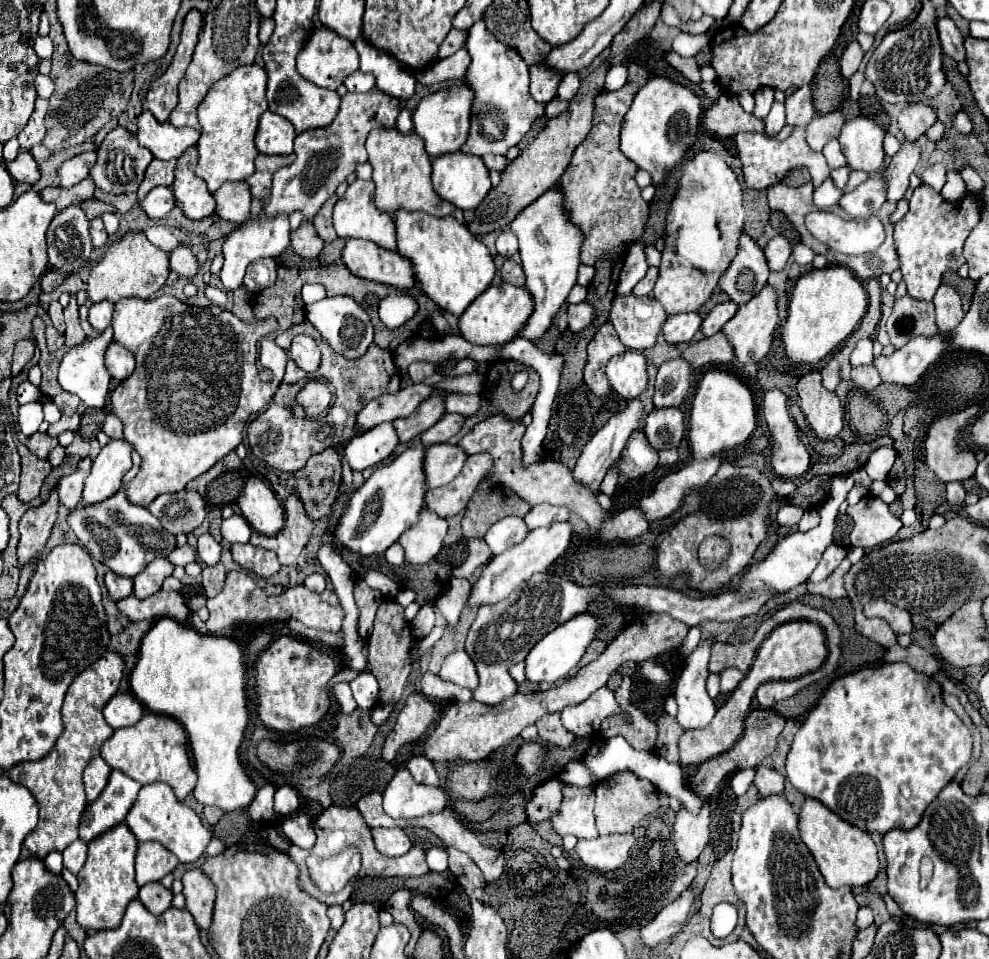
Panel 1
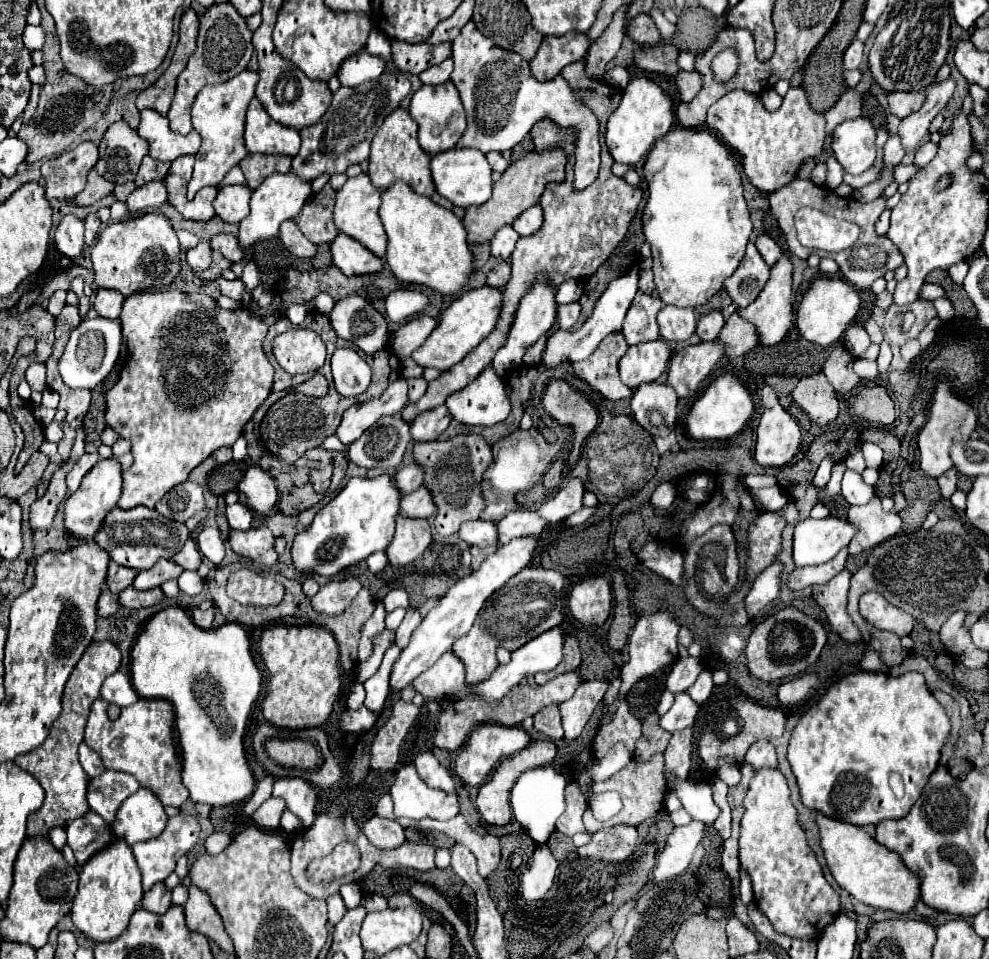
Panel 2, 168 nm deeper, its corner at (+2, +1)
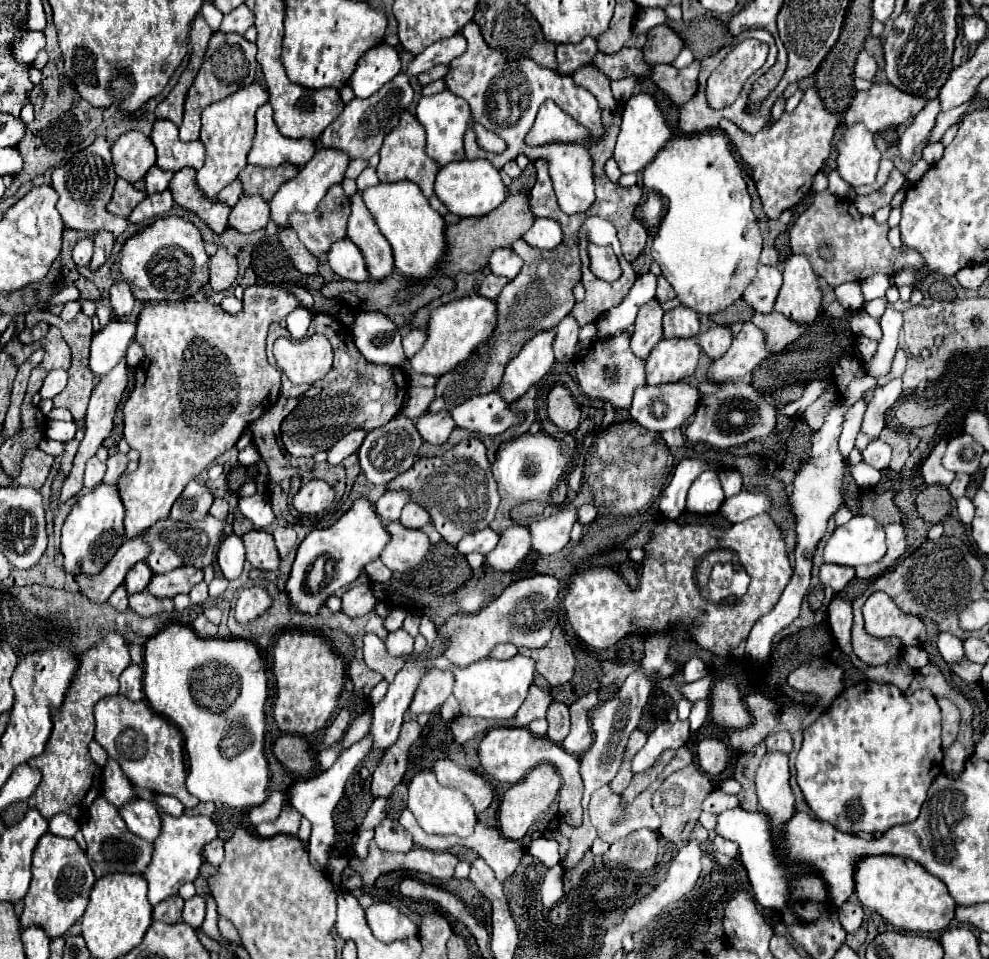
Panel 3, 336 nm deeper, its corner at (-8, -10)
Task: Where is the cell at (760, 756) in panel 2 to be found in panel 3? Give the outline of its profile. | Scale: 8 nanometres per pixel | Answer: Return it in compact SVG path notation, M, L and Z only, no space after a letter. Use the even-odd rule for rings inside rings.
M780 731L780 733L774 733L766 739L766 749L768 751L784 751L786 755L792 751L792 739L788 733Z

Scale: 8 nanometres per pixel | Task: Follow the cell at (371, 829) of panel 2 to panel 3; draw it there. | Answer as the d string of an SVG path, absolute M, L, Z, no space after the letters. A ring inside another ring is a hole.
M384 819L376 827L374 841L382 851L388 851L388 853L404 853L414 847L412 835L394 819Z

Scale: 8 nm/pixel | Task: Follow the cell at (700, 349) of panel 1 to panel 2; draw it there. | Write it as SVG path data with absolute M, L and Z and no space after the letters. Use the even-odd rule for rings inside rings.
M734 312L722 328L720 340L726 344L728 356L744 356L748 350L758 346L760 336L752 322L744 320L738 312Z

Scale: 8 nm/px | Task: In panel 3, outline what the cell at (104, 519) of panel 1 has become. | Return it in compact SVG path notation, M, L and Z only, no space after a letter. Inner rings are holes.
M210 515L202 521L192 521L192 523L182 523L182 521L172 521L172 519L156 521L152 527L148 527L146 531L138 535L140 539L148 539L148 545L152 547L152 553L144 561L148 563L154 575L168 573L182 565L192 565L196 569L202 569L204 565L210 565L214 561L218 543L224 537L224 525L226 521L214 519Z

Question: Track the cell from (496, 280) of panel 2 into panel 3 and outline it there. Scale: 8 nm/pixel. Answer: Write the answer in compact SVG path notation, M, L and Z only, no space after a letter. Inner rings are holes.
M486 275L486 279L482 281L482 285L480 285L480 295L482 297L488 297L488 299L496 299L498 295L500 295L500 291L504 289L504 285L508 283L510 279L504 279L504 277L494 277L494 275Z

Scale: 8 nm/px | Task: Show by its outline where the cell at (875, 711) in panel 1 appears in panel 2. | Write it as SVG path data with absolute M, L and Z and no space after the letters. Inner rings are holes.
M856 672L830 686L822 700L802 714L790 736L788 762L806 808L856 826L878 824L880 820L902 818L910 812L928 776L938 766L948 732L950 720L920 672L908 672L896 678L890 674Z

